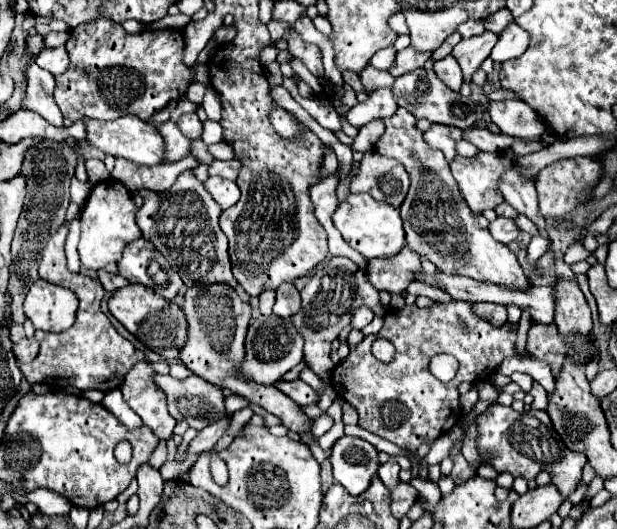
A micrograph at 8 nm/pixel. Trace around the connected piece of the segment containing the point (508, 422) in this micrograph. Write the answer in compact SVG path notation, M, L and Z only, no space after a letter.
M499 403L489 405L477 419L477 429L479 429L479 439L477 439L477 449L479 451L493 451L495 457L491 459L491 465L499 473L511 473L513 477L523 477L523 479L535 479L537 473L547 471L551 479L555 479L557 489L567 497L569 493L575 491L579 479L581 479L581 469L587 463L583 453L573 453L565 447L561 437L551 425L551 419L545 411L541 411L541 419L535 417L533 413L517 413L511 407L503 407Z

